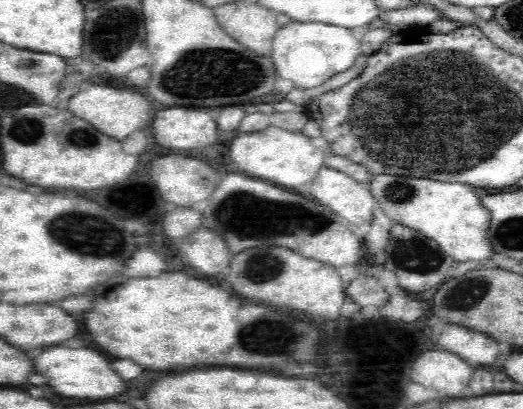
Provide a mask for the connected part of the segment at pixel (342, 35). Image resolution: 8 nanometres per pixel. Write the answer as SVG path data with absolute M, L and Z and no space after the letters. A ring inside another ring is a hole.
M288 22L281 26L272 41L271 56L278 74L292 78L298 86L312 88L326 82L326 78L350 68L360 55L359 41L354 39L352 29L319 22Z

